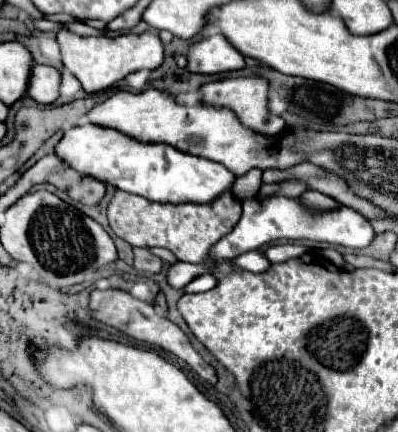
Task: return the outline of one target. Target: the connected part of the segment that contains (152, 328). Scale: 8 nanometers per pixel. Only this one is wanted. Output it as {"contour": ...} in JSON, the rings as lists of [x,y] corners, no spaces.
{"contour":[[[93,290],[91,296],[89,296],[89,310],[91,310],[91,318],[93,320],[99,320],[99,322],[103,322],[107,326],[117,328],[119,332],[125,332],[133,340],[159,346],[159,348],[163,348],[163,350],[179,356],[181,360],[185,360],[203,380],[207,380],[211,384],[217,382],[215,370],[193,350],[193,346],[189,344],[189,340],[181,332],[181,328],[177,324],[173,324],[171,320],[157,316],[151,304],[133,298],[129,292],[123,292],[123,290]]]}

